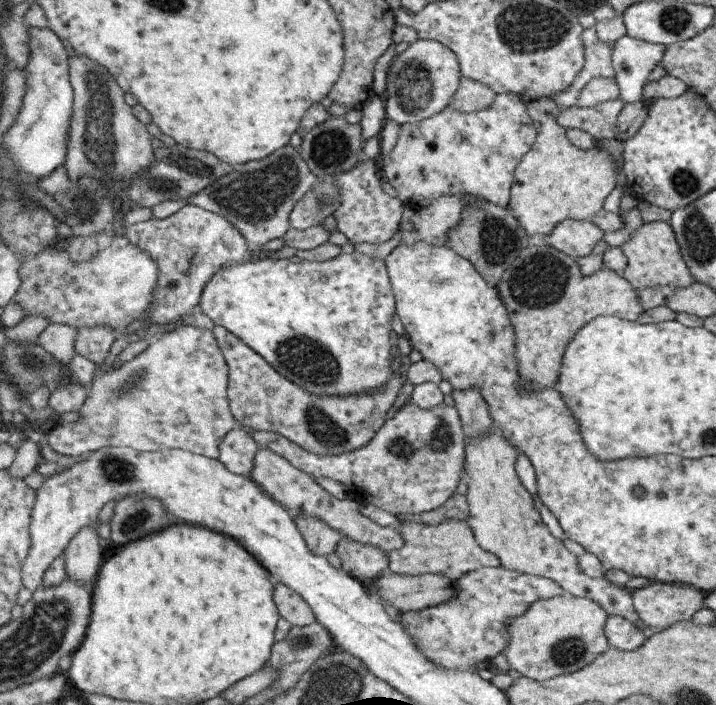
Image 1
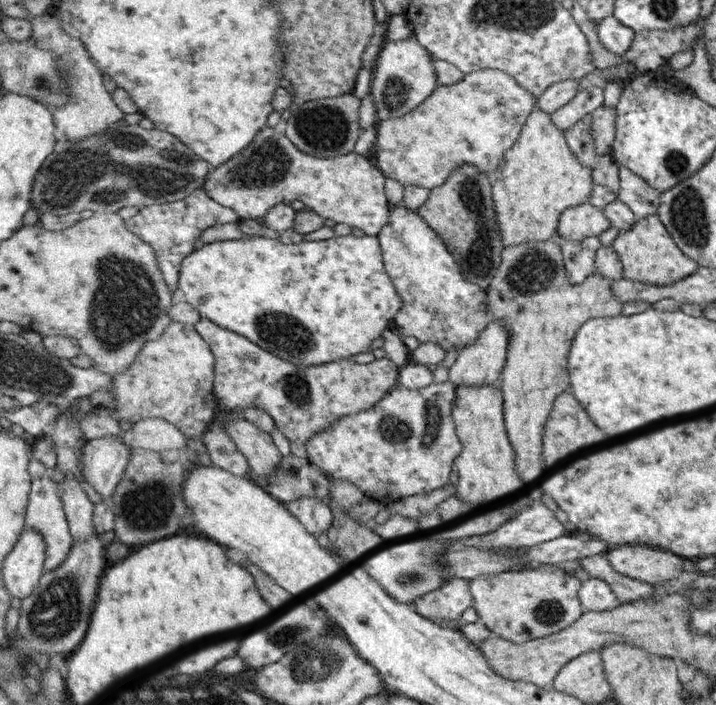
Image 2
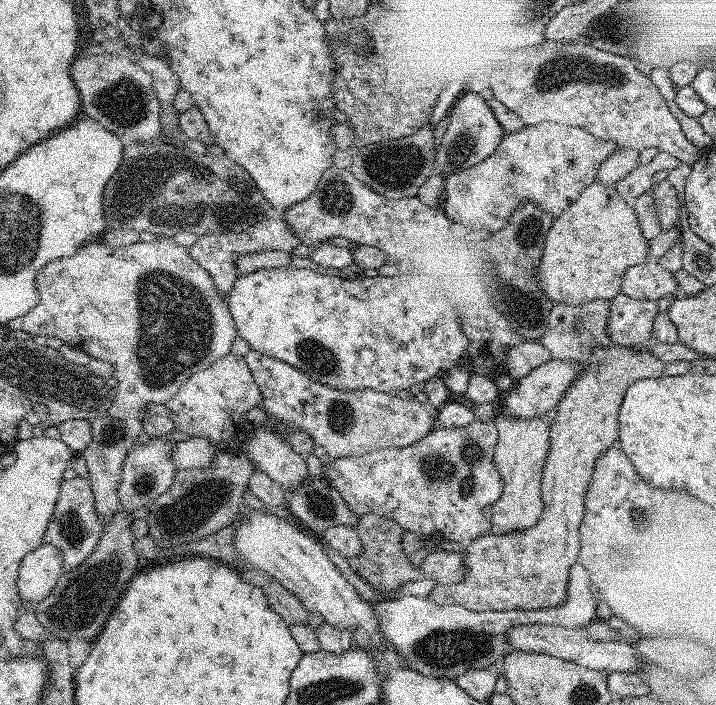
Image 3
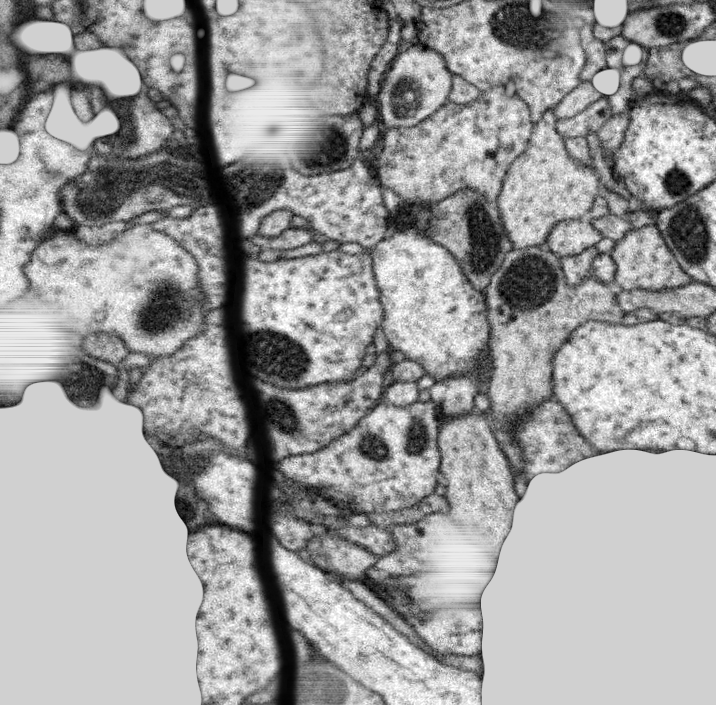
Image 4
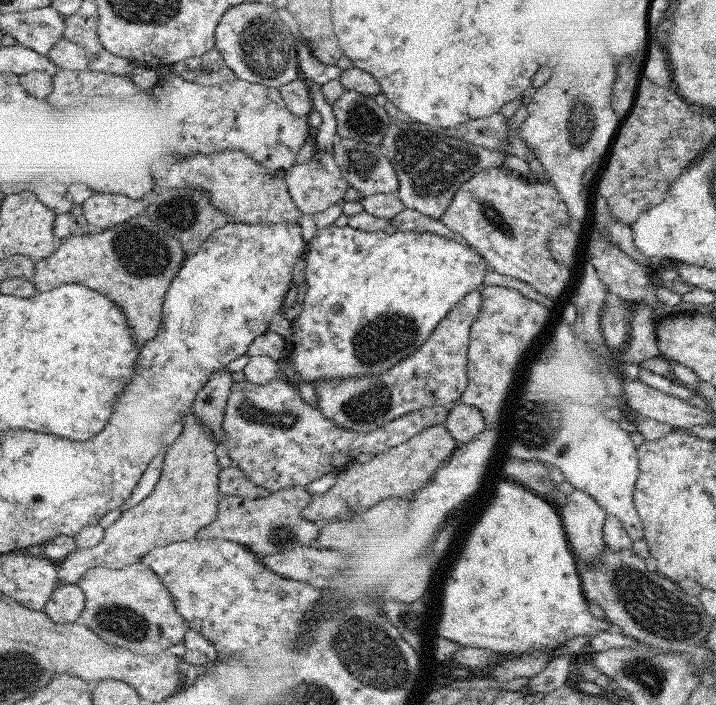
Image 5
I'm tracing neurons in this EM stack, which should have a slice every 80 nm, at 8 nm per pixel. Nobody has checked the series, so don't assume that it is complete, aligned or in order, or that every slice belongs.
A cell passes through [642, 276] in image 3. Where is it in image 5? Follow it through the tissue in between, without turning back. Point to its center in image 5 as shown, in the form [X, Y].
[104, 211]

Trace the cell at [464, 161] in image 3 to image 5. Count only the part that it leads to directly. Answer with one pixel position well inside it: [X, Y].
[256, 47]

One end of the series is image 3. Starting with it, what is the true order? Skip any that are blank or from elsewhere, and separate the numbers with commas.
3, 2, 4, 1, 5

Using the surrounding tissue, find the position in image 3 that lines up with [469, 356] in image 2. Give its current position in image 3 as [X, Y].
[514, 403]

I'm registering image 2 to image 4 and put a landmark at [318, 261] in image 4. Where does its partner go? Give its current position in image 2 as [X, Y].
[328, 249]

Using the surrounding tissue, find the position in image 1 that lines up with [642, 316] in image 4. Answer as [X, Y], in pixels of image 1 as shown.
[653, 315]

